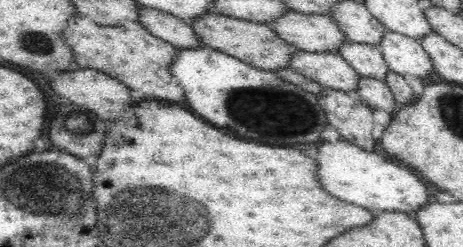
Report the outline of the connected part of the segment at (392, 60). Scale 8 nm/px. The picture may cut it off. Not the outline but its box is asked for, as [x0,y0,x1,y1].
[378,30,432,79]

